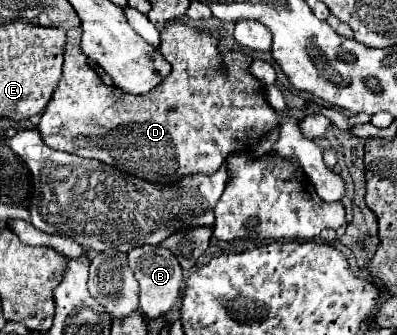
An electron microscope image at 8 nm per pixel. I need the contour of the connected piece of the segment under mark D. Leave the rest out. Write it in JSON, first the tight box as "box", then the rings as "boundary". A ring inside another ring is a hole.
{"box":[37,23,281,183],"boundary":[[[185,23],[167,25],[161,31],[161,53],[171,61],[173,71],[153,91],[129,95],[117,87],[107,87],[101,81],[87,65],[87,57],[81,51],[81,27],[69,29],[63,75],[37,125],[41,139],[51,149],[103,161],[149,183],[177,183],[181,177],[197,173],[211,175],[231,153],[253,153],[251,147],[277,127],[281,115],[267,105],[265,89],[247,73],[251,57],[241,51],[219,53],[217,41],[219,37],[209,29],[197,29]],[[219,65],[225,65],[227,71],[219,73]]]}

